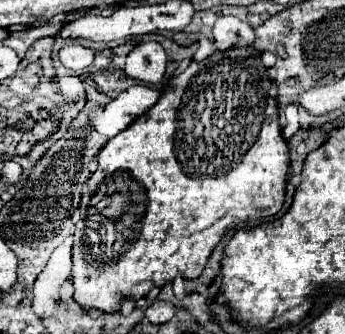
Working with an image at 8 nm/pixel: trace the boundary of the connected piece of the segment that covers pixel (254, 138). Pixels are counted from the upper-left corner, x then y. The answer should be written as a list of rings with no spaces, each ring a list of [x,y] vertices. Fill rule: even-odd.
[[[252,46],[248,48],[232,48],[226,52],[216,52],[204,62],[190,62],[190,66],[174,76],[176,86],[166,90],[160,100],[138,120],[134,120],[124,132],[108,140],[108,144],[100,150],[98,160],[100,168],[96,174],[88,180],[88,190],[82,194],[80,200],[80,220],[74,228],[74,244],[72,244],[72,284],[74,284],[74,300],[84,310],[100,310],[104,314],[120,312],[120,304],[128,300],[140,300],[144,298],[152,288],[162,288],[164,284],[172,282],[176,276],[182,276],[186,280],[194,280],[202,274],[206,260],[212,252],[212,248],[220,242],[220,238],[238,224],[251,220],[274,216],[280,212],[284,204],[284,188],[286,188],[286,176],[288,176],[288,144],[282,138],[282,130],[278,124],[278,108],[276,100],[268,96],[268,90],[272,88],[272,80],[266,76],[266,68],[260,68],[260,54],[254,54],[256,50]]]

